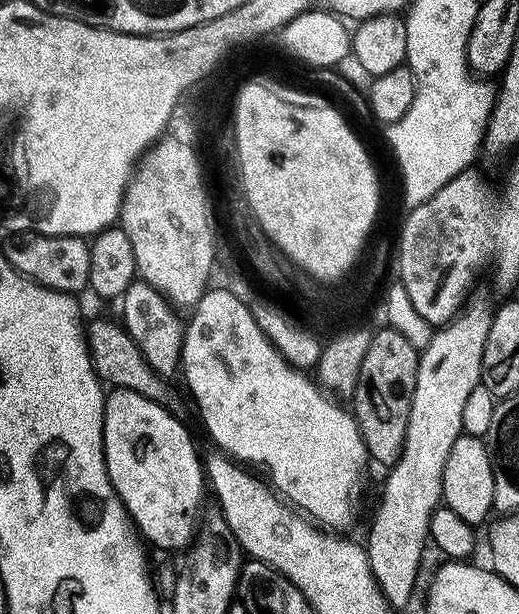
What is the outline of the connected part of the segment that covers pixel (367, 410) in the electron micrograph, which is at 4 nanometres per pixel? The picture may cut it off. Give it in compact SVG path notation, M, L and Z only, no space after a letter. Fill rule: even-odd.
M383 328L373 333L368 340L366 356L360 369L360 385L356 387L354 417L364 446L373 463L381 462L384 468L391 468L400 459L406 440L406 428L410 416L410 404L414 384L418 376L420 355L418 348L402 336L402 332Z

